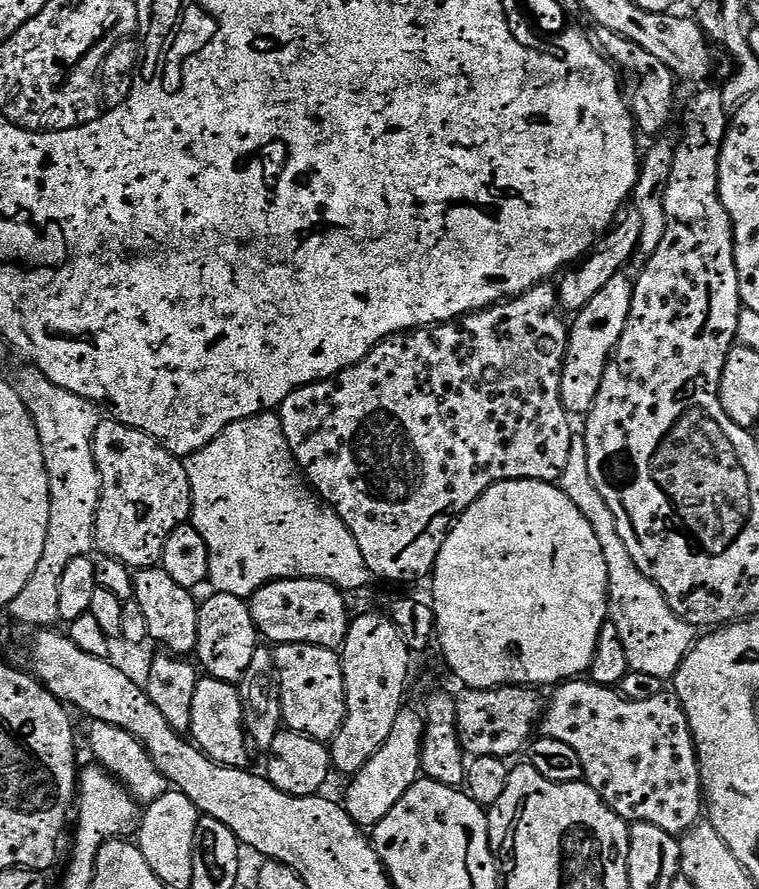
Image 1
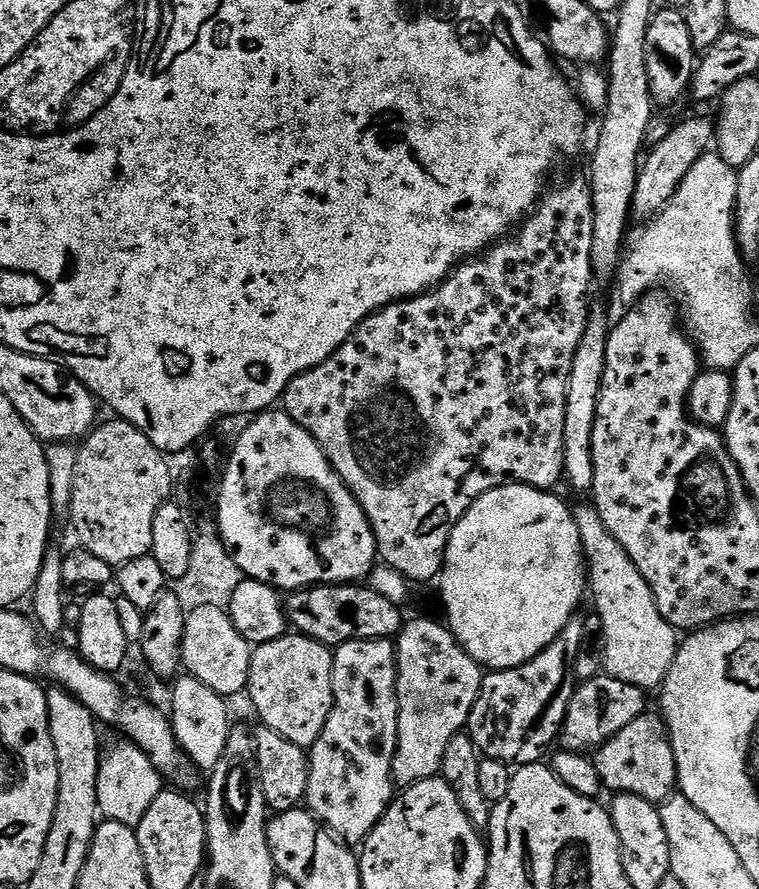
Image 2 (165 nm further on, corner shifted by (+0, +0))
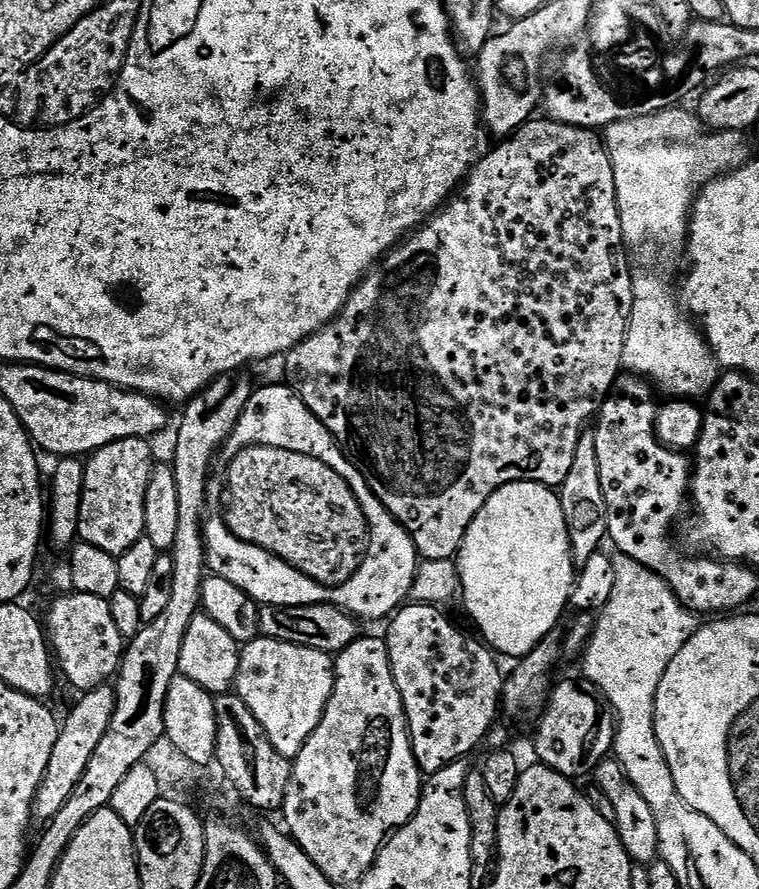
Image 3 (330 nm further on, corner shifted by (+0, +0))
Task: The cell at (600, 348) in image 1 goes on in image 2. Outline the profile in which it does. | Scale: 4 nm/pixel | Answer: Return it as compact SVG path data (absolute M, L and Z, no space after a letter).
M692 116L676 124L643 157L639 172L636 173L636 189L632 199L632 211L638 217L651 218L659 214L674 198L678 186L690 174L699 160L705 159L707 148L713 147L716 125L704 116Z

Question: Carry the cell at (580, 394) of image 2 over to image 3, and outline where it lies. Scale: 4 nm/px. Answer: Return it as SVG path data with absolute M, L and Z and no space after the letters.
M585 430L578 442L578 450L574 453L574 463L570 466L570 474L566 474L566 482L558 489L562 502L562 514L566 518L566 530L572 547L572 558L577 565L590 562L590 554L601 551L608 534L606 522L606 498L602 498L602 478L598 474L598 450L596 438L591 431Z

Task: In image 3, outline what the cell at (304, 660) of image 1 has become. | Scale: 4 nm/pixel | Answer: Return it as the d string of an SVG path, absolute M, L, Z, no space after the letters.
M257 638L243 645L234 692L250 706L250 714L258 718L274 750L293 761L320 725L332 697L333 679L334 660L329 653L281 640Z

